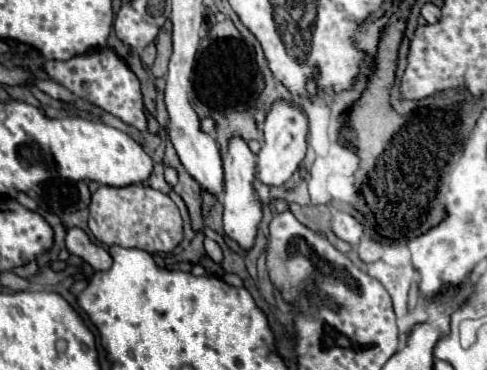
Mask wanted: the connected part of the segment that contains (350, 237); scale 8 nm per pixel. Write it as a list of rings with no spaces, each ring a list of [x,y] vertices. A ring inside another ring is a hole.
[[[335,212],[333,214],[333,232],[349,244],[359,244],[361,236],[363,236],[363,226],[353,216],[349,216],[345,212]]]

